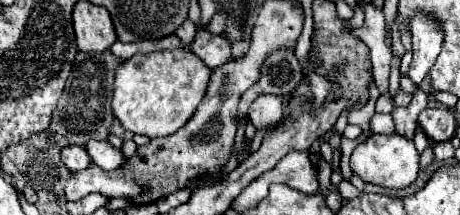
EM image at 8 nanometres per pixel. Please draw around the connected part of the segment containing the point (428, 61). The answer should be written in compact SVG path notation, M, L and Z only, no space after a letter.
M415 16L411 20L411 32L413 32L413 62L409 66L407 76L413 84L421 84L421 80L427 76L431 66L435 64L443 36L437 30L433 22L429 22L425 16Z

